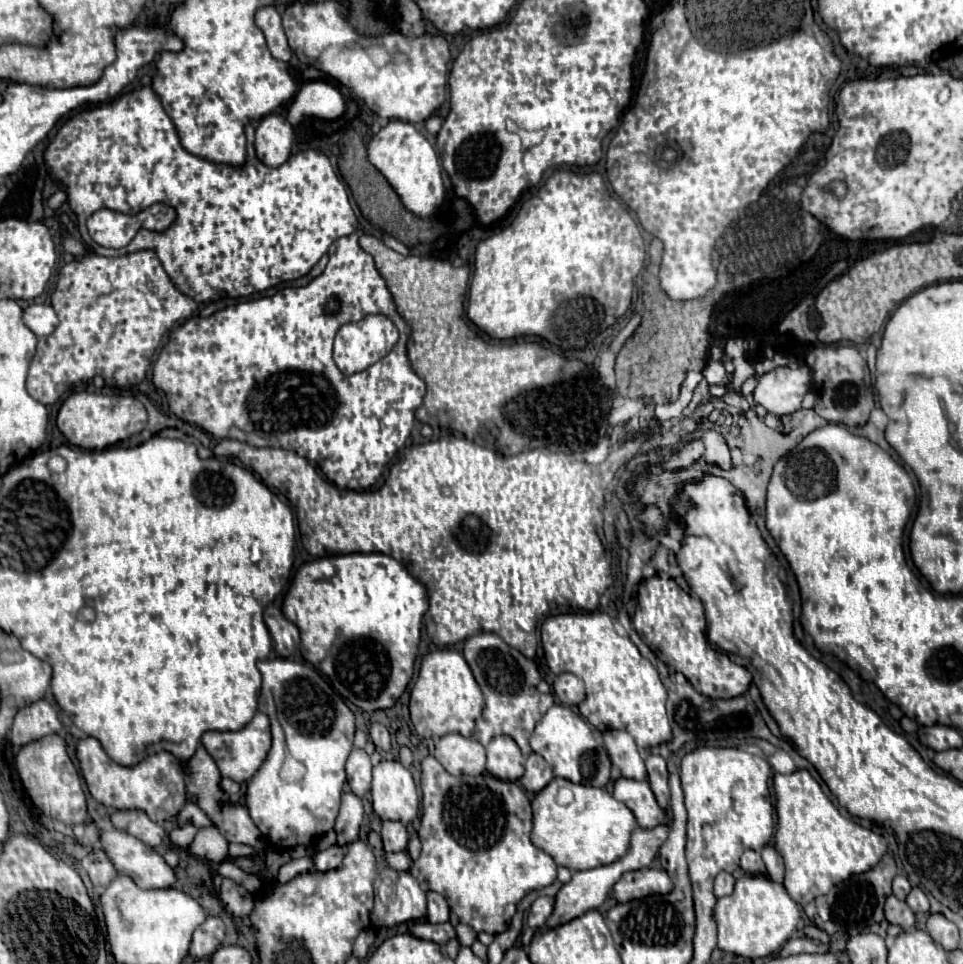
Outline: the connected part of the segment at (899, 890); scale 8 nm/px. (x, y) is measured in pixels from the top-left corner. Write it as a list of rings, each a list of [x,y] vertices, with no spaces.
[[[898,875],[896,879],[894,879],[894,895],[898,897],[898,899],[906,899],[906,895],[912,891],[912,885],[908,883],[908,879],[904,877],[904,875]]]

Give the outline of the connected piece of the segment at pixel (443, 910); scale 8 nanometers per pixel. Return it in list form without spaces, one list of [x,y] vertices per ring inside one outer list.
[[[428,893],[428,913],[430,923],[446,923],[450,917],[450,907],[440,893]]]

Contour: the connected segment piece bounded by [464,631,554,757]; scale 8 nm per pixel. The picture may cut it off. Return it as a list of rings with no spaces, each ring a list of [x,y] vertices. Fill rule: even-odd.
[[[486,631],[466,639],[464,657],[486,697],[486,707],[482,711],[482,717],[476,721],[474,737],[482,745],[488,745],[492,737],[508,735],[516,741],[522,755],[528,757],[532,753],[528,739],[536,723],[542,719],[542,715],[554,705],[552,695],[544,695],[536,689],[536,685],[540,683],[540,673],[536,669],[536,663],[526,659],[514,647],[506,645],[496,633],[486,633]]]

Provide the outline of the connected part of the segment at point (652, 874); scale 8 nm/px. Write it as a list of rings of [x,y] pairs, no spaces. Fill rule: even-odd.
[[[638,869],[624,873],[612,885],[612,897],[618,903],[628,903],[632,899],[642,899],[654,893],[668,893],[672,889],[672,881],[666,871],[658,869]]]

